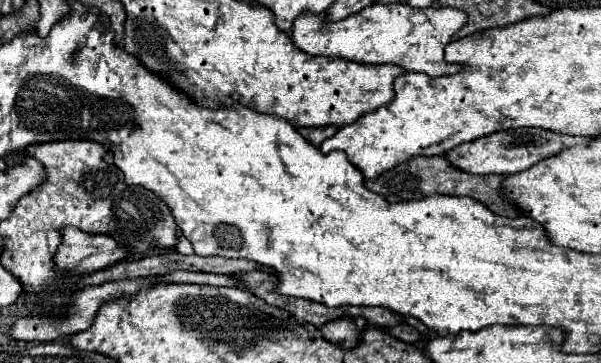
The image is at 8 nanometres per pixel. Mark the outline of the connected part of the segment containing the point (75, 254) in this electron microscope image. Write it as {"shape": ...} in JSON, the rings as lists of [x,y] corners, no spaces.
{"shape":[[[64,227],[64,239],[56,251],[56,265],[76,275],[94,273],[126,257],[126,247],[108,235],[90,235],[76,227]]]}

